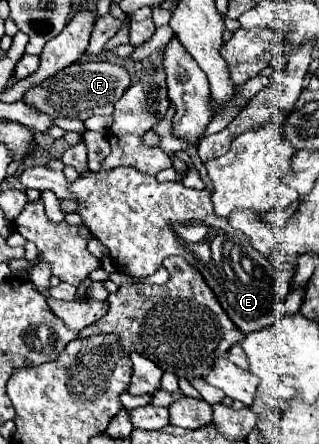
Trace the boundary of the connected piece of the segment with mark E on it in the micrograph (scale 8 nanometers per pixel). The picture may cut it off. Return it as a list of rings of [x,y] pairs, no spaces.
[[[33,166],[25,168],[19,180],[25,188],[51,188],[59,200],[69,198],[79,202],[75,212],[81,214],[83,224],[93,236],[109,248],[111,260],[119,272],[127,276],[151,276],[167,256],[177,254],[203,274],[223,310],[243,334],[263,330],[281,318],[277,310],[289,294],[295,272],[277,274],[269,258],[257,254],[229,220],[215,216],[207,190],[191,190],[181,182],[157,182],[155,176],[135,168],[113,168],[109,174],[89,172],[69,184],[63,172]]]

